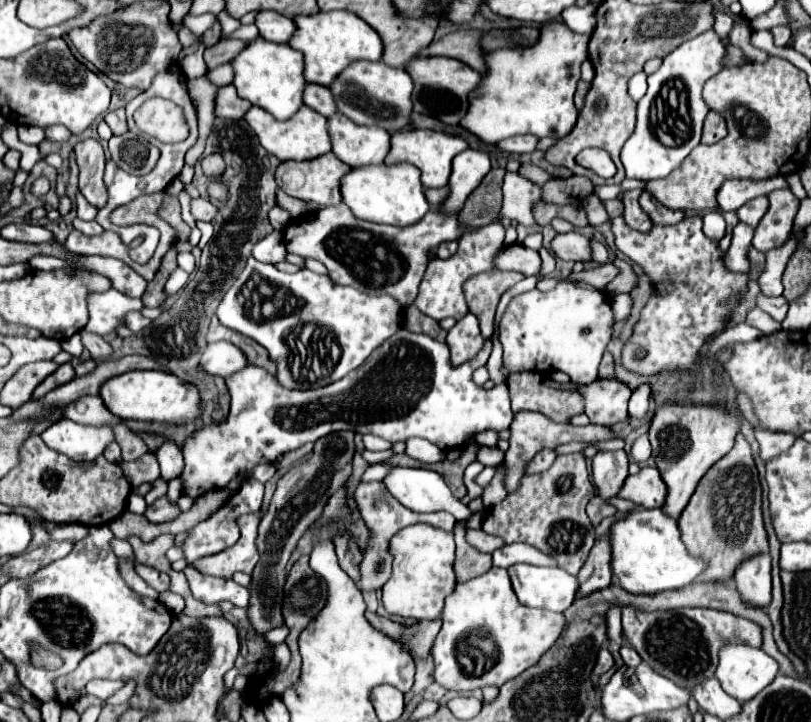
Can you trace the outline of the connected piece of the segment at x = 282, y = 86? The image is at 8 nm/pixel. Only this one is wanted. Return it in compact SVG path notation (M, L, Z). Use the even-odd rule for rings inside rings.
M261 37L253 39L237 59L233 59L233 69L235 69L235 81L233 85L237 87L237 93L241 99L251 101L253 105L269 111L277 119L291 119L301 107L303 107L303 91L305 91L305 57L301 51L289 47L289 45L279 45L279 43L269 43Z

